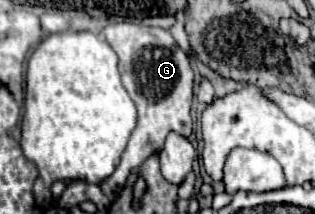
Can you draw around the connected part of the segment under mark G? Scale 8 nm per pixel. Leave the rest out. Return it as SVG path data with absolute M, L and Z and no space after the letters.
M111 23L103 29L103 37L119 57L121 79L137 107L137 127L131 133L121 163L115 173L101 183L103 193L115 197L123 189L131 169L139 167L151 153L163 149L163 141L169 131L177 131L183 137L191 135L191 101L195 73L191 69L187 53L175 43L173 35L167 29L133 23Z

